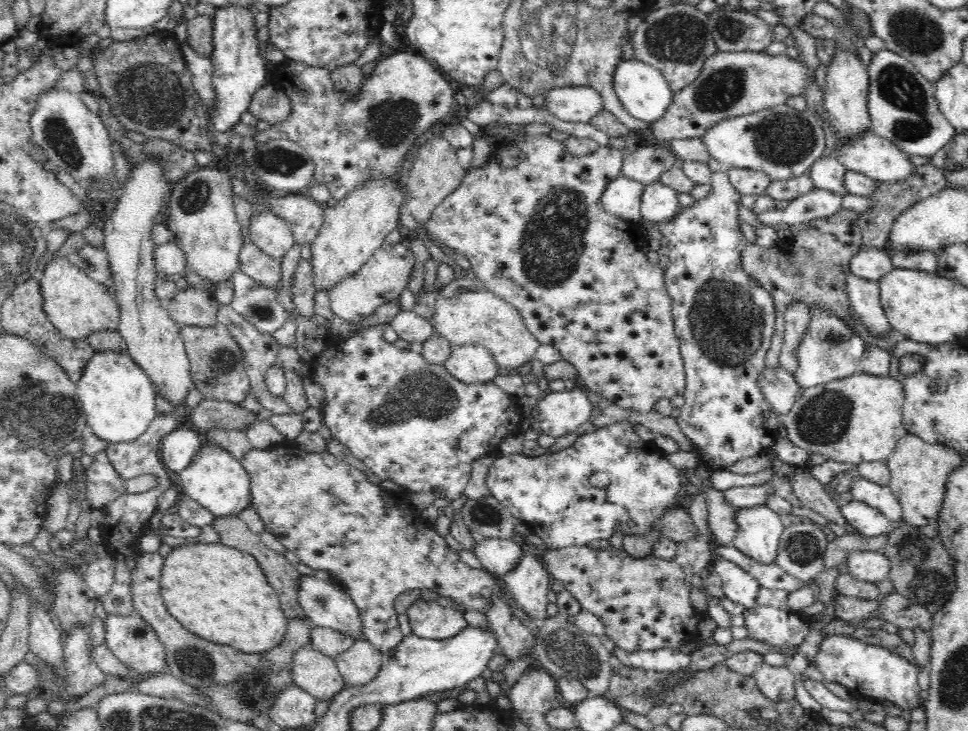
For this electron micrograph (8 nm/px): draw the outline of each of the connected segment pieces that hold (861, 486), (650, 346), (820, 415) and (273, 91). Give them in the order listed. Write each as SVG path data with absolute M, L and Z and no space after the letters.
M858 476L858 482L850 490L856 502L878 508L890 522L902 522L902 504L890 486L876 486Z
M526 134L512 136L512 144L506 150L494 152L492 158L486 162L486 166L468 172L466 178L462 180L462 184L456 188L456 192L452 192L452 196L448 196L442 202L442 206L438 206L434 210L434 214L428 222L428 232L432 234L436 244L446 244L448 248L454 248L460 256L468 258L472 262L472 272L474 272L474 278L480 284L480 288L494 292L498 298L502 298L508 304L512 304L514 308L518 308L518 312L524 318L524 324L536 336L536 340L540 344L550 344L554 348L558 348L562 352L562 360L570 362L576 368L576 372L578 372L576 380L580 384L590 388L598 396L606 398L608 402L614 402L614 406L618 406L622 410L632 410L632 412L646 416L652 410L656 410L660 400L684 396L686 368L684 368L684 360L682 360L682 352L680 352L680 342L676 336L672 296L668 294L668 288L666 288L664 270L658 264L652 264L646 256L648 238L646 238L642 224L628 224L628 222L620 220L618 216L612 216L600 208L600 198L602 198L606 186L620 176L628 154L630 152L626 148L620 150L620 148L612 148L608 144L608 146L598 146L598 150L590 156L572 156L560 142L550 140L546 134L538 136L538 138L526 136Z
M854 374L844 380L834 380L830 384L802 390L800 396L796 398L794 408L778 416L776 430L780 438L786 438L786 442L792 442L798 450L826 456L828 460L838 464L860 466L868 462L886 462L894 454L898 440L902 440L908 434L904 426L904 402L906 402L906 392L900 380L892 376L884 378L870 374Z
M272 82L264 84L250 100L248 112L258 120L258 122L268 122L268 124L280 124L290 118L292 114L292 98L278 90Z

